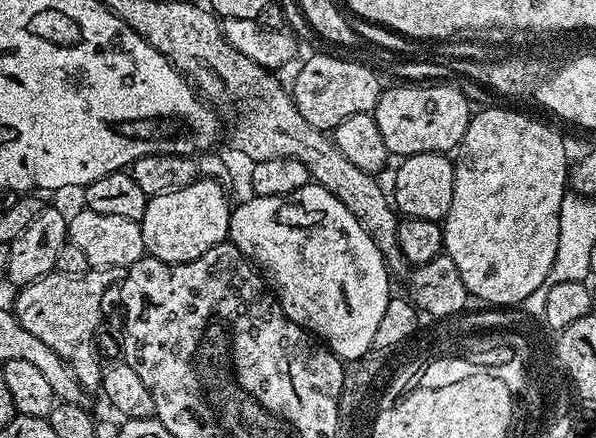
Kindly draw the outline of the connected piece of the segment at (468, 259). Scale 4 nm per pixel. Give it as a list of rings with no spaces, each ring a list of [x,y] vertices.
[[[485,108],[482,112],[474,111],[469,118],[469,125],[463,134],[461,143],[455,149],[455,190],[451,190],[451,210],[447,210],[443,221],[445,229],[444,255],[455,262],[455,270],[459,270],[459,278],[463,286],[467,286],[470,297],[486,300],[486,305],[501,306],[497,304],[517,304],[524,305],[527,294],[532,294],[543,286],[551,266],[555,262],[555,254],[559,250],[559,214],[561,204],[567,195],[567,185],[569,182],[569,170],[571,159],[565,153],[565,140],[553,128],[548,128],[541,120],[532,120],[529,116],[524,116],[521,112],[512,112],[509,108]]]

